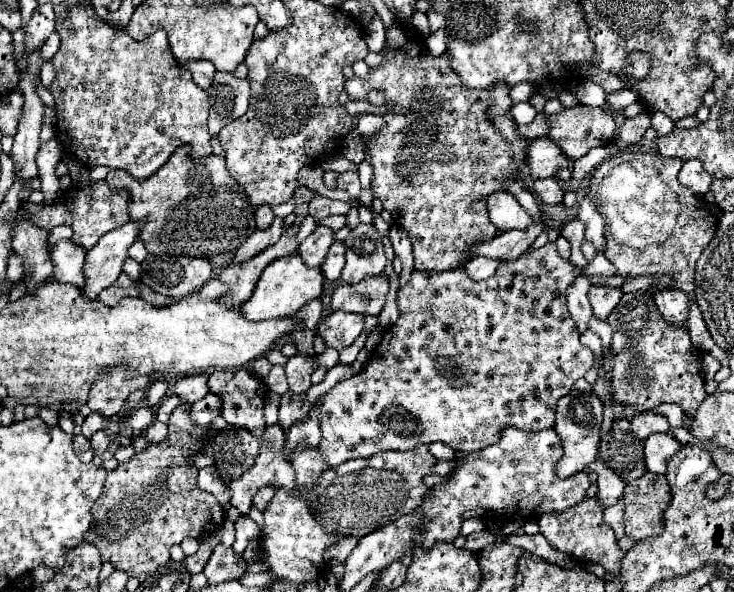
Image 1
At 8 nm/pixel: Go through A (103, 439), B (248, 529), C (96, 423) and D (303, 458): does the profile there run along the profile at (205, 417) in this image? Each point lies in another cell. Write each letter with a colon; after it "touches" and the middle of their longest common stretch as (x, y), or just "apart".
A: apart
B: apart
C: apart
D: apart

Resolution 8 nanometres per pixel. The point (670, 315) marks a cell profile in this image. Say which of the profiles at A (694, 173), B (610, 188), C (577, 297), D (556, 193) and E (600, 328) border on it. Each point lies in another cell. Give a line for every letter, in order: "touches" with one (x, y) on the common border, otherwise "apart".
A: apart
B: touches (681, 290)
C: apart
D: apart
E: apart

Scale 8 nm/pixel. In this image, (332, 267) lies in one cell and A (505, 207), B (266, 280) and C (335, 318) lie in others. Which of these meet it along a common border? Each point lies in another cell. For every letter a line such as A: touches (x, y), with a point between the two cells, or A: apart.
A: apart
B: touches (322, 275)
C: apart

